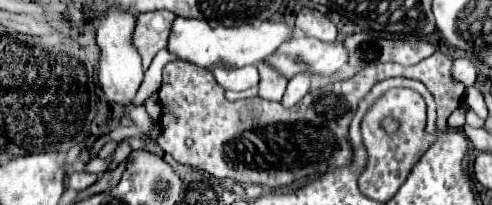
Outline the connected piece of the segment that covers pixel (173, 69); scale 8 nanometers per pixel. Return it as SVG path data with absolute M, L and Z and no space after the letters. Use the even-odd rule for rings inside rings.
M442 52L414 66L386 62L364 68L344 82L308 92L292 108L262 100L260 96L230 102L208 68L194 68L194 64L186 60L176 60L164 66L164 80L158 90L162 104L162 134L158 144L174 160L200 168L214 178L232 178L236 182L252 182L270 188L290 186L310 174L344 166L352 158L350 142L346 144L352 112L356 112L358 102L376 82L392 76L424 82L438 104L438 130L446 130L446 120L462 104L466 88L452 78L452 58ZM186 136L194 140L192 148L184 146Z

